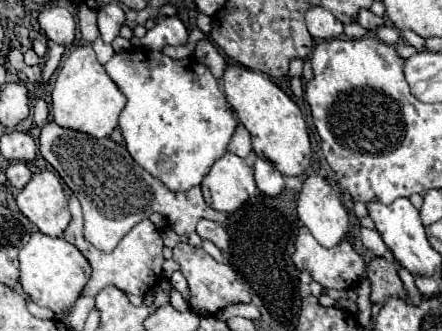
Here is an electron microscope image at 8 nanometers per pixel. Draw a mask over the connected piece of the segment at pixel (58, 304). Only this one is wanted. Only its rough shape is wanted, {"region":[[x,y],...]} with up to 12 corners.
{"region":[[33,233],[19,283],[53,313],[73,309],[89,261],[63,237]]}

